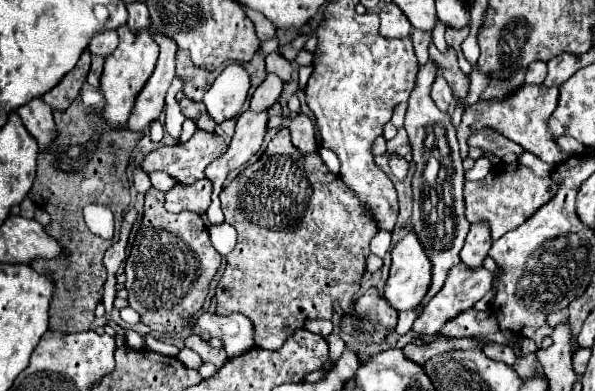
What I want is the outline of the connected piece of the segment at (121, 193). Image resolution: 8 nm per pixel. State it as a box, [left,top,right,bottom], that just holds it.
[28,83,140,333]

